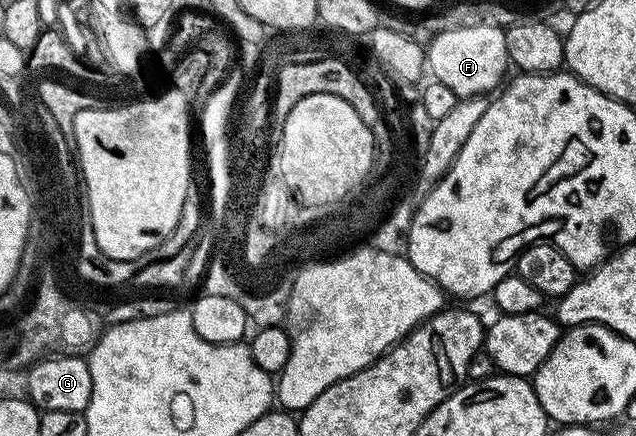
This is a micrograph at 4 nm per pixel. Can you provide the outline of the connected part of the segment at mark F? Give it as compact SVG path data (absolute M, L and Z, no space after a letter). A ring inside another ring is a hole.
M489 23L458 27L458 31L442 31L442 35L426 47L426 69L435 80L446 83L458 99L488 95L491 89L499 90L505 80L504 72L510 69L504 29Z

